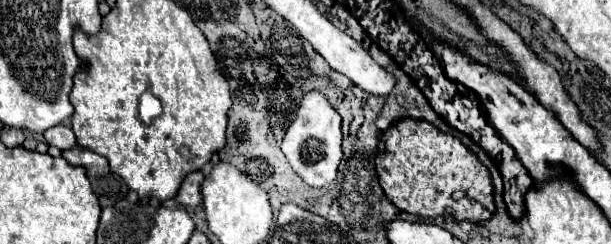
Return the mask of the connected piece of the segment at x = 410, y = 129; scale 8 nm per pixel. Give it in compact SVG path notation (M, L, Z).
M402 117L380 137L376 149L376 173L384 195L400 209L418 217L448 217L482 223L492 217L492 179L460 139L438 131L432 123Z

